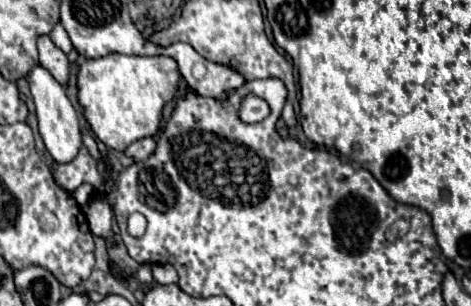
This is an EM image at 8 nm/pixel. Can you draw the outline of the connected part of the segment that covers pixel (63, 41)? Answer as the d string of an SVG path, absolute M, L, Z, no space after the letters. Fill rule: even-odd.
M57 23L57 25L53 27L53 31L51 31L49 37L51 37L53 43L55 43L61 51L65 51L65 53L69 53L69 51L73 49L73 45L71 45L71 41L69 41L69 35L67 35L67 31L63 29L61 23Z

